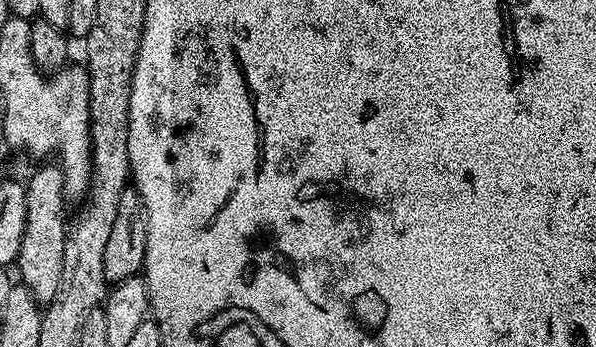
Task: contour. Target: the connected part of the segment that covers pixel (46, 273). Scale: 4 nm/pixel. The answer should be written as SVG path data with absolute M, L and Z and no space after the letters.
M42 163L38 170L31 175L26 187L26 218L24 219L24 239L20 243L20 255L16 262L16 273L20 276L21 284L32 291L32 295L39 303L48 303L56 295L56 287L60 287L60 271L64 267L64 247L68 236L68 213L66 204L68 198L64 191L64 175L61 168L54 163Z

